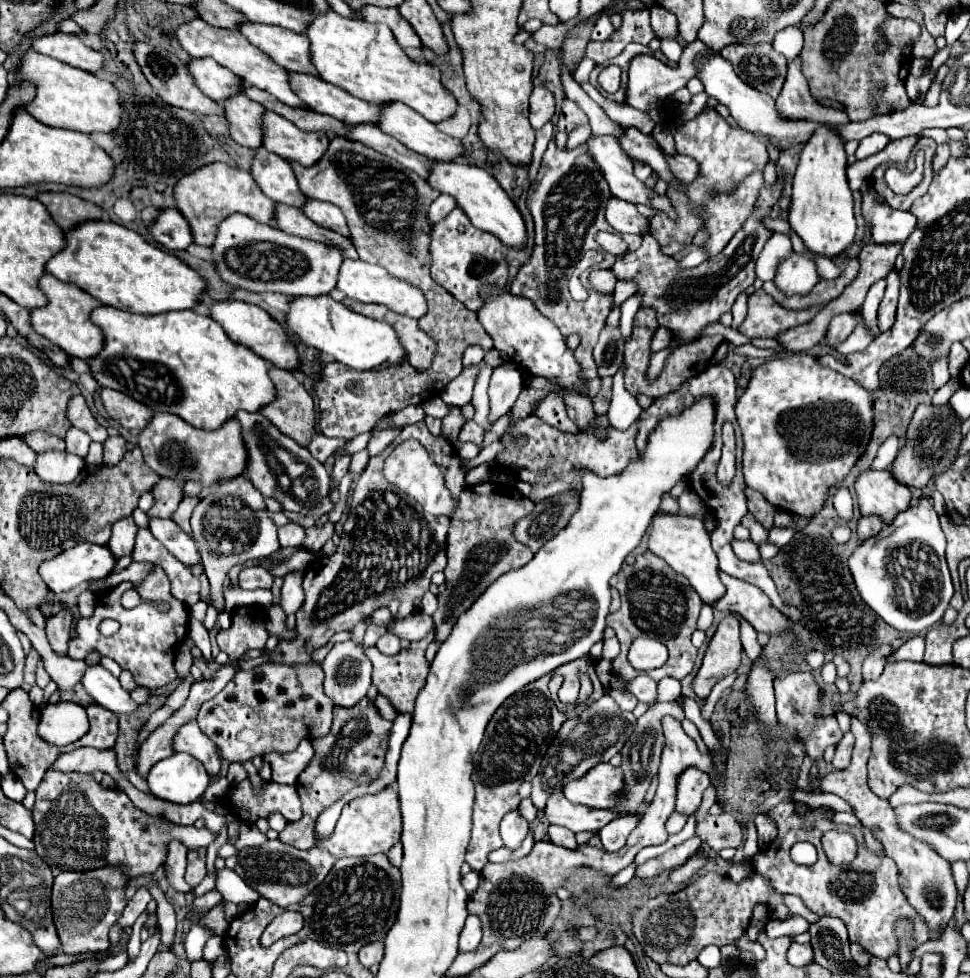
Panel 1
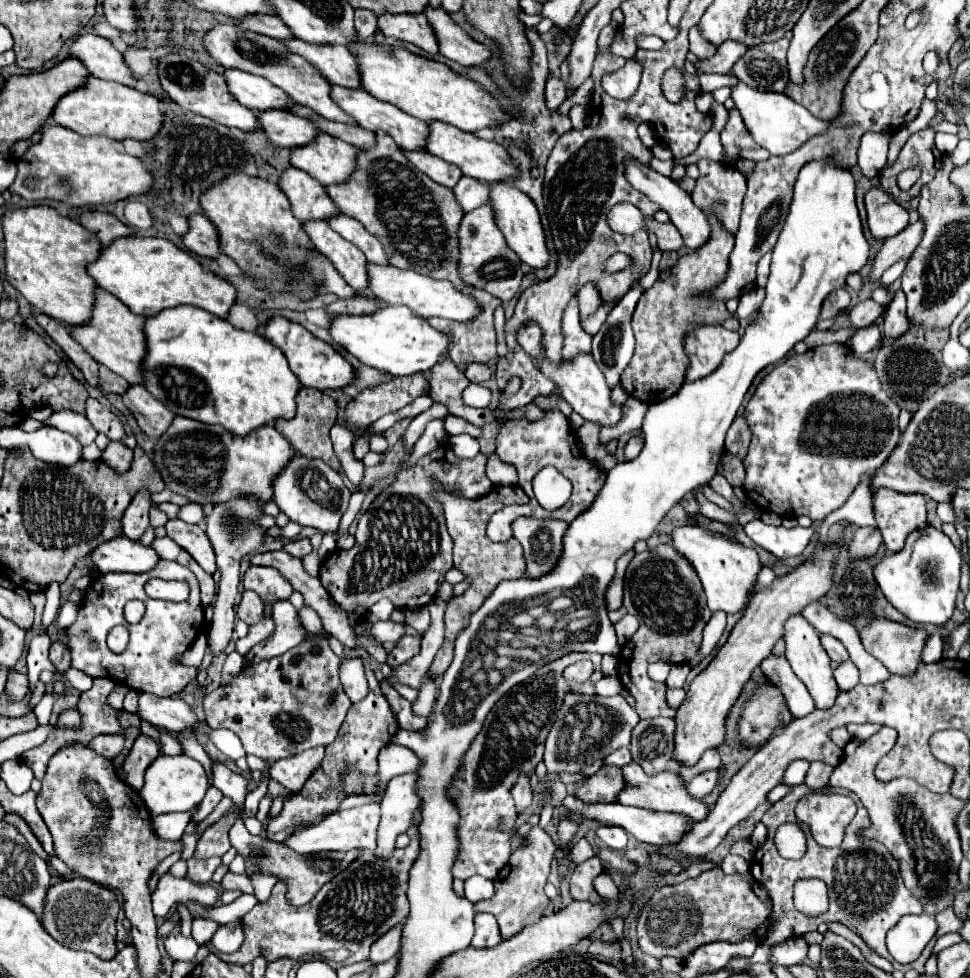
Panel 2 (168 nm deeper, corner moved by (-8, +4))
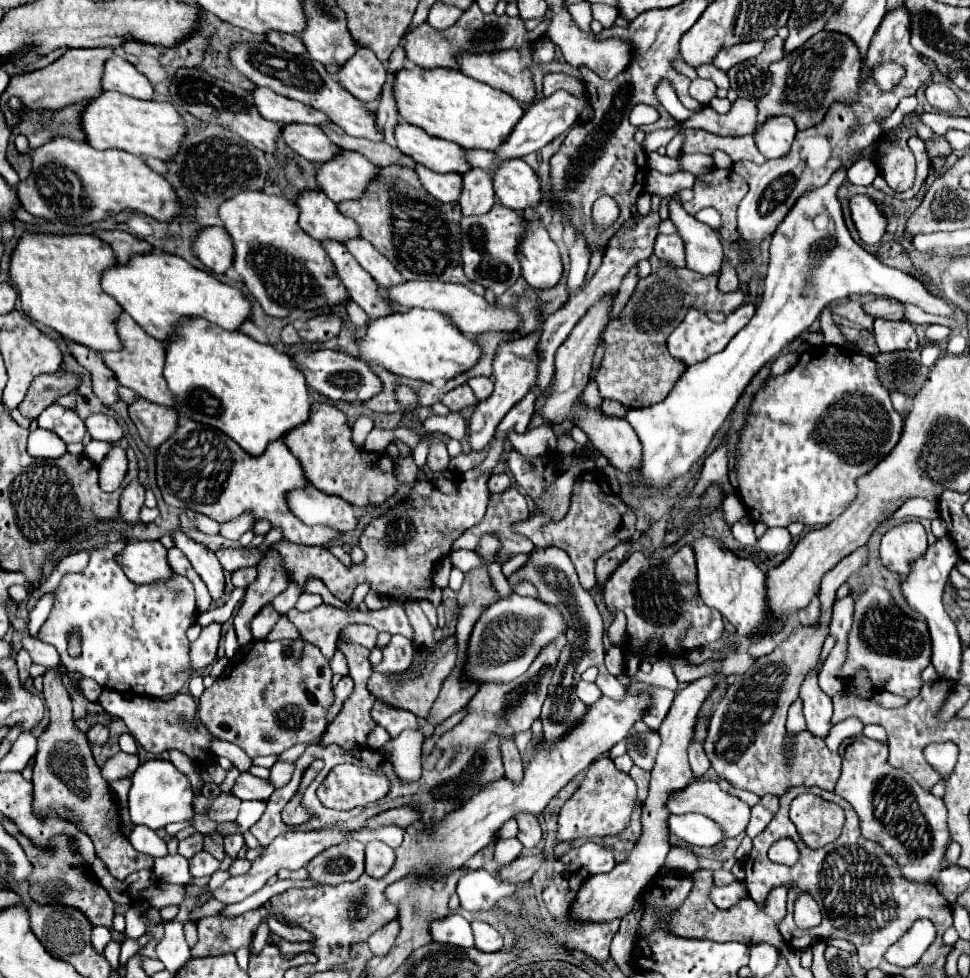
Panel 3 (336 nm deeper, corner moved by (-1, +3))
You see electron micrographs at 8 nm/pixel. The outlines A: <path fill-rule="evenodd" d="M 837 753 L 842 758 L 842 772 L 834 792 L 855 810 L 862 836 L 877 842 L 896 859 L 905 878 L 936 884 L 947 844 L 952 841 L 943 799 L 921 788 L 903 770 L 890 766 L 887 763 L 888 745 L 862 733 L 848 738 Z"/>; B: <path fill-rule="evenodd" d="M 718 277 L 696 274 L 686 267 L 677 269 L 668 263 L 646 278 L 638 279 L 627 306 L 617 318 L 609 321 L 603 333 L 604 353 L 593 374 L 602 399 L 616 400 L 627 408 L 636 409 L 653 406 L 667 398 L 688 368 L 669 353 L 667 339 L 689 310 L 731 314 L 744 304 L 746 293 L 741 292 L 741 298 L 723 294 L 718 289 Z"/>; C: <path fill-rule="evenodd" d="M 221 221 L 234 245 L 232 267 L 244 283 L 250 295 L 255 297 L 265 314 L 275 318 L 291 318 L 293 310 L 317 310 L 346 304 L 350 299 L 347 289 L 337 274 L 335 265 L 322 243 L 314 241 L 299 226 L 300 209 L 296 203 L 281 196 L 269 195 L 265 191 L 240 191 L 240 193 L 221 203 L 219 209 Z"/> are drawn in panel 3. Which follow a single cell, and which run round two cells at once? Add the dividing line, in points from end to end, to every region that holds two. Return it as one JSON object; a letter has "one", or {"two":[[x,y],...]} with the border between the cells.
{"A":"one","B":"one","C":"one"}

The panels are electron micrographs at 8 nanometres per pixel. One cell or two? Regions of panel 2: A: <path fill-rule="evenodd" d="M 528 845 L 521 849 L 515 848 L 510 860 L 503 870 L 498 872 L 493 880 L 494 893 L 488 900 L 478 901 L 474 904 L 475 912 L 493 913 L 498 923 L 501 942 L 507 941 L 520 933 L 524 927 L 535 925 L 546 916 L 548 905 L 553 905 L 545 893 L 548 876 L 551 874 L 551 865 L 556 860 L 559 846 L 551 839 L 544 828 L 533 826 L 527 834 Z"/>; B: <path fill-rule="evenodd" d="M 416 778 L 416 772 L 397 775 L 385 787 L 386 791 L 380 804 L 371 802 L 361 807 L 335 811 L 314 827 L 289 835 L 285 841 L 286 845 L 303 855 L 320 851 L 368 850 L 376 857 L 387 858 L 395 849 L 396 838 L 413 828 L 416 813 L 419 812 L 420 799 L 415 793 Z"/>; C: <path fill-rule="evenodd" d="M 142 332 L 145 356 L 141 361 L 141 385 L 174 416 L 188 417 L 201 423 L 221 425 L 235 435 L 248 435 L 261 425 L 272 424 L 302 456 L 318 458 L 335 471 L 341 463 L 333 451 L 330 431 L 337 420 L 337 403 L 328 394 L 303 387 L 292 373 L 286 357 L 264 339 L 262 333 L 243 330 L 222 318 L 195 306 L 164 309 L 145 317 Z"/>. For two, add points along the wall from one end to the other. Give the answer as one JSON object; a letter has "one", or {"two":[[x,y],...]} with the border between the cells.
{"A":"one","B":{"two":[[380,804],[376,848],[372,852]]},"C":{"two":[[302,387],[294,397],[295,414],[289,418],[277,417],[272,423]]}}

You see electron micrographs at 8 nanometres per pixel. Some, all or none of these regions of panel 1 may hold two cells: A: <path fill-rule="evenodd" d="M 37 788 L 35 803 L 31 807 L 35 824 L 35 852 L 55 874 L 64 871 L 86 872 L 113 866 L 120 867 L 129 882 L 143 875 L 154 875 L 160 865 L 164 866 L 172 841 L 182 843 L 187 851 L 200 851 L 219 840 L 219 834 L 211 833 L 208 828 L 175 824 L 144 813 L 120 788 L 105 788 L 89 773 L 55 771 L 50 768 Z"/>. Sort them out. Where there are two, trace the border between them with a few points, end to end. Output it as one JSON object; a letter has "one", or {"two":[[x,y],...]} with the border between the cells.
{"A":"one"}

